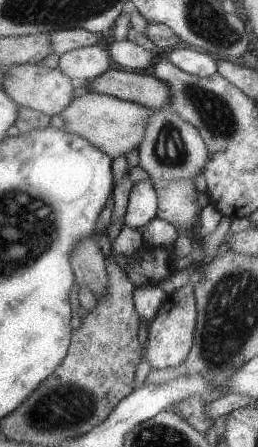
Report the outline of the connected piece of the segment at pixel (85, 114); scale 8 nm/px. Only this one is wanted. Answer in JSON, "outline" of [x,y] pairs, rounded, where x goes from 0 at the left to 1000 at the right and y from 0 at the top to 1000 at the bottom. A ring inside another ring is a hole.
{"outline":[[[333,206],[333,210],[287,221],[287,226],[236,248],[248,266],[244,291],[256,298],[318,304],[341,311],[364,329],[380,329],[411,340],[434,356],[488,347],[512,333],[535,333],[550,311],[562,309],[566,280],[574,280],[581,257],[601,248],[535,230],[469,224],[442,215],[384,208]]]}

